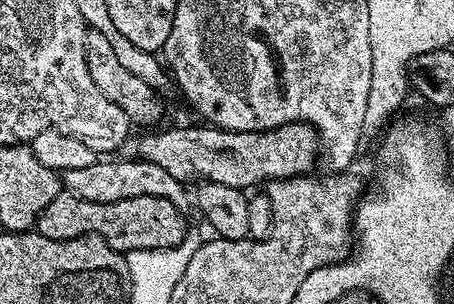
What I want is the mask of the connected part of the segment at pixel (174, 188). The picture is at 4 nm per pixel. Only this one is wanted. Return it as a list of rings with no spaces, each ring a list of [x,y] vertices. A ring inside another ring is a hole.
[[[140,157],[121,158],[118,162],[109,162],[113,160],[98,160],[95,164],[90,164],[83,168],[71,168],[64,171],[63,186],[68,193],[79,196],[83,200],[95,200],[95,204],[115,204],[115,200],[131,200],[131,196],[159,196],[171,200],[171,204],[175,204],[175,208],[181,211],[188,211],[191,206],[191,194],[187,191],[186,183],[175,180],[175,176],[170,176],[163,168],[159,168],[159,164],[151,164],[150,162],[141,161]]]

